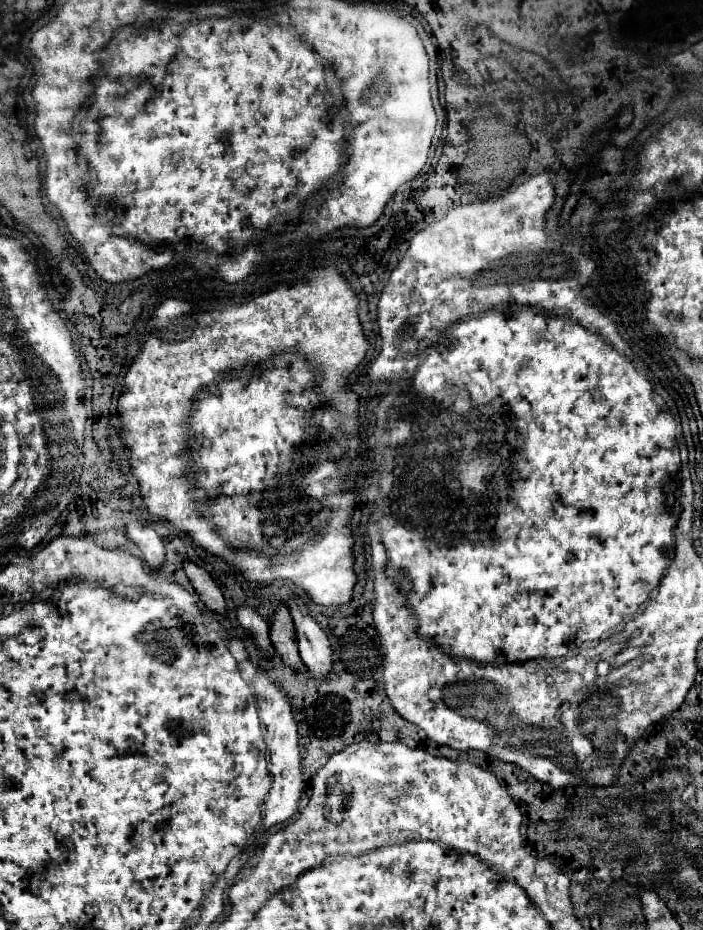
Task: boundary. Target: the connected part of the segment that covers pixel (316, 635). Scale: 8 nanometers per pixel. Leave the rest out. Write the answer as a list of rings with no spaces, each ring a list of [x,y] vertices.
[[[289,600],[287,606],[295,622],[301,660],[317,680],[325,680],[333,670],[333,648],[329,644],[327,634],[317,626],[311,616],[305,616],[299,610],[295,600]]]

